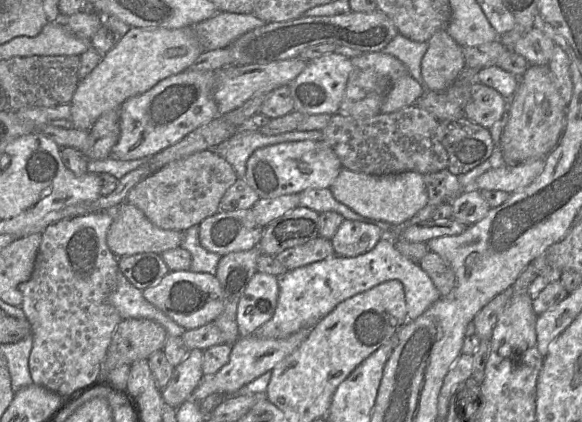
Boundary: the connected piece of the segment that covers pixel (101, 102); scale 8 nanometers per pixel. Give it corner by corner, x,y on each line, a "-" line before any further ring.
193,27
130,28
97,66
79,80
70,102
73,129
90,130
102,114
119,108
129,98
151,89
161,80
188,69
202,53

